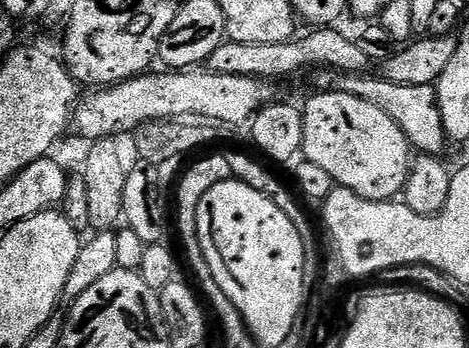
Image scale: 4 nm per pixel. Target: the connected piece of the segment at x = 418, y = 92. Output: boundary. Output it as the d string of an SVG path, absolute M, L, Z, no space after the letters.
M331 68L312 69L308 76L310 86L317 92L351 94L355 98L363 98L367 102L371 102L371 106L379 106L379 110L387 113L399 126L399 130L403 130L403 134L408 138L410 145L418 153L440 157L444 148L447 148L443 122L439 114L437 89L434 85L395 86L393 82L387 82L371 74L337 72Z

